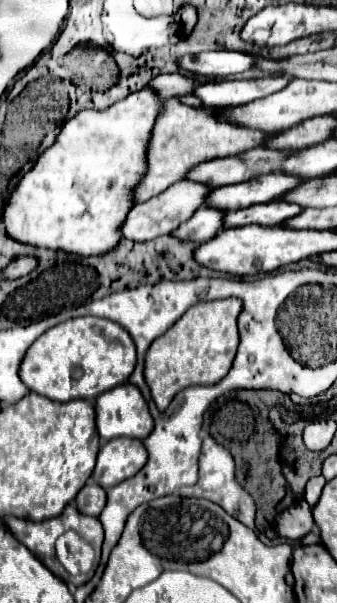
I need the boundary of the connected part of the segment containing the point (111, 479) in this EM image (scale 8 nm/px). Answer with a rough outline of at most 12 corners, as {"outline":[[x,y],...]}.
{"outline":[[140,440],[100,446],[92,478],[104,490],[148,460]]}

